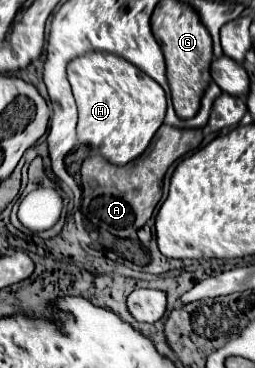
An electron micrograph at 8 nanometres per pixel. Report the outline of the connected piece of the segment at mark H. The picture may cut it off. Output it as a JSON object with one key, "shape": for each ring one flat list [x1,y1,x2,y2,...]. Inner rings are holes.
{"shape":[[87,53,67,67,79,109,77,141,97,149,109,163,125,165,139,157,165,117,165,91,147,73,113,53]]}

